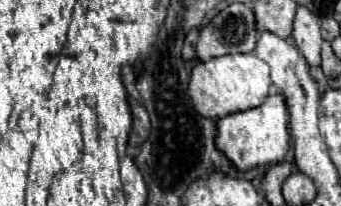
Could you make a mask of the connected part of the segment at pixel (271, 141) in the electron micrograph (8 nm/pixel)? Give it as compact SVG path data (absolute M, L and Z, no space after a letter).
M275 93L265 99L263 105L247 111L227 115L217 121L217 149L237 167L239 173L261 165L281 163L289 149L289 131L287 131L287 109L283 95Z

